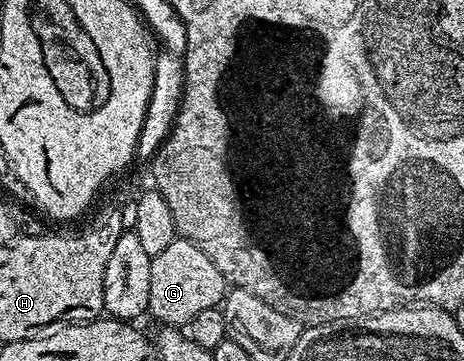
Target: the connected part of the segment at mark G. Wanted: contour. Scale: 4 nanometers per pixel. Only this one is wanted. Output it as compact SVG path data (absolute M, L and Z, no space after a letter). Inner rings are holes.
M174 239L171 247L166 247L155 255L151 263L151 299L148 316L161 321L165 327L185 327L199 311L216 309L222 304L227 292L225 276L203 255L198 245L184 239Z

